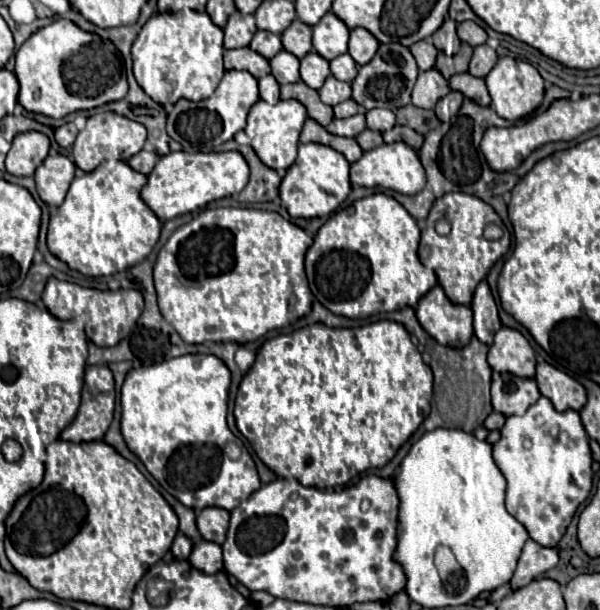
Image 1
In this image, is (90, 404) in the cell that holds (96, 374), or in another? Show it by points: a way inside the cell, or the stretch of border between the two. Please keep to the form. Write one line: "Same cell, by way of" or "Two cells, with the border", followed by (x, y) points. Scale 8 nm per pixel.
Same cell, by way of (93, 389)

